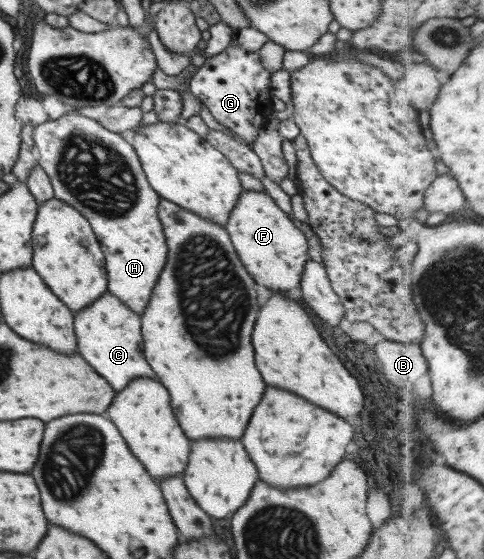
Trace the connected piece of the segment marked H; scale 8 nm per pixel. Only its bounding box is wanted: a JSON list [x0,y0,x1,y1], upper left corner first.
[31,110,168,316]

